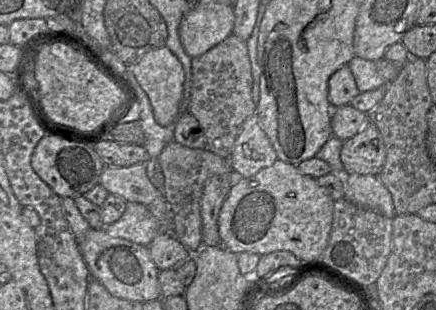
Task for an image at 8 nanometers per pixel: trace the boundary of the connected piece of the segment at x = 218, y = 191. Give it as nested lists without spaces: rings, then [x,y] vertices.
[[[213,175],[204,185],[200,199],[202,241],[204,245],[221,246],[218,216],[230,188],[227,175]]]

